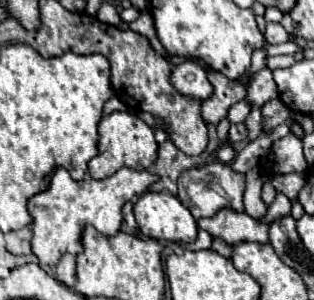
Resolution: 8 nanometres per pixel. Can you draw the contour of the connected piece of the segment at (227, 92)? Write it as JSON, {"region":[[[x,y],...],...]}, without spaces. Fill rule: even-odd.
{"region":[[[188,58],[194,60],[196,64],[202,64],[210,84],[214,86],[214,94],[202,102],[202,118],[206,124],[218,124],[220,120],[226,118],[230,106],[234,106],[234,102],[238,102],[238,98],[246,96],[246,84],[238,82],[238,80],[230,80],[224,74],[216,72],[214,68],[208,68],[208,64],[202,58]]]}

